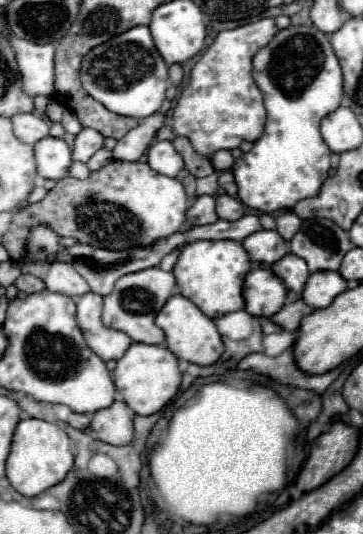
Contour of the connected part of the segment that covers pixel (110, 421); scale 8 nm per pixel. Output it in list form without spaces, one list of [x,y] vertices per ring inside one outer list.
[[[118,398],[112,406],[92,414],[90,428],[94,430],[98,440],[124,446],[124,444],[130,444],[134,436],[132,420],[134,420],[134,410],[128,408],[124,400]]]

